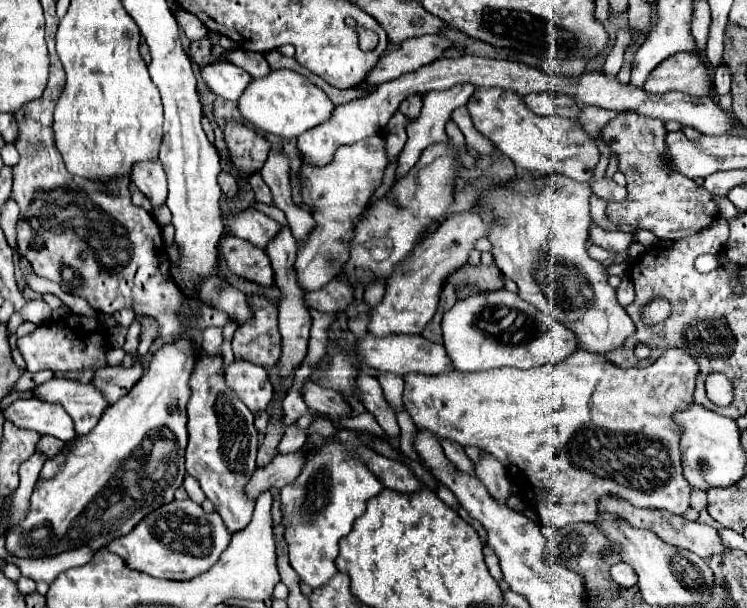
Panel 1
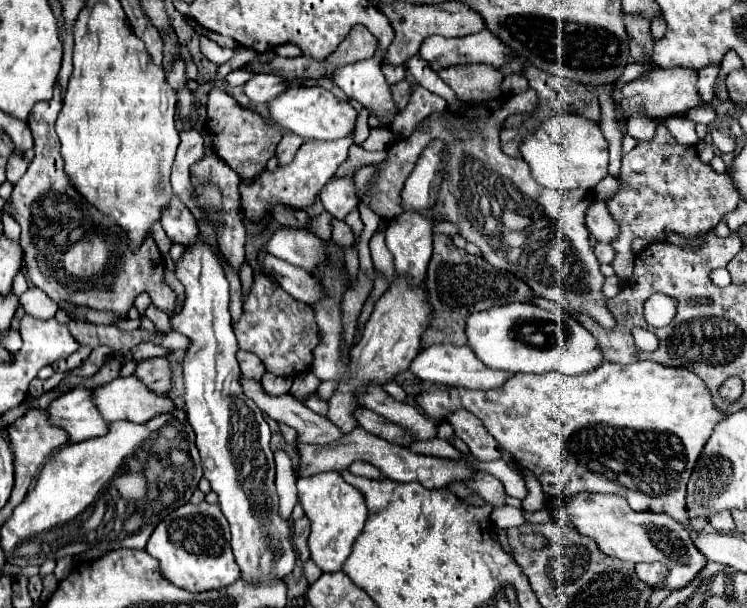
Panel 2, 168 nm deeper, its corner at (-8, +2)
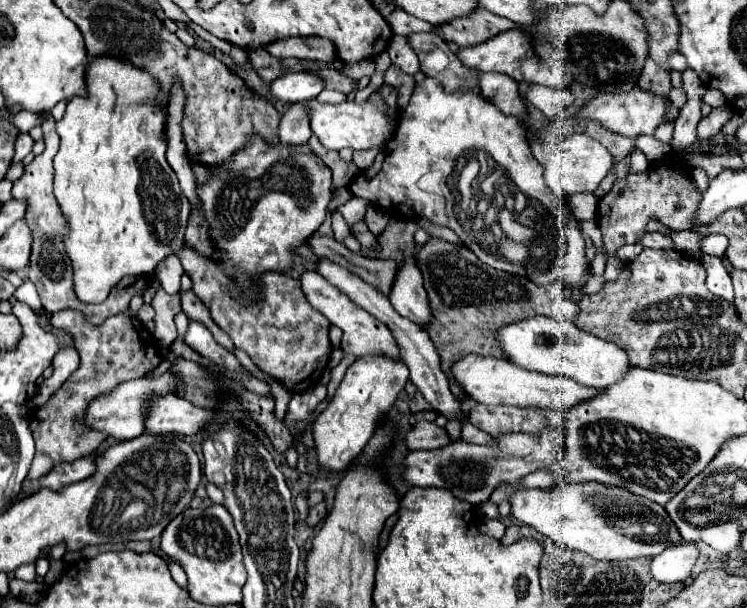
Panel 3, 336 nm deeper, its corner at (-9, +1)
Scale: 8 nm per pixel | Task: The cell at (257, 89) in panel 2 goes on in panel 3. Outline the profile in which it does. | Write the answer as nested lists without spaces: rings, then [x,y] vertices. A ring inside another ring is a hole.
[[[289,73],[271,83],[273,95],[287,103],[315,99],[323,89],[325,79],[317,73]]]

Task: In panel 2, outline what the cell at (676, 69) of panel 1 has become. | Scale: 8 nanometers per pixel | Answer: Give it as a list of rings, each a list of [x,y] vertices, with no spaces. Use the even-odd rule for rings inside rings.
[[[654,68],[652,72],[626,84],[622,90],[612,90],[612,98],[622,104],[624,118],[628,118],[630,114],[634,114],[640,108],[644,108],[648,112],[648,116],[652,116],[652,118],[664,118],[668,114],[684,112],[684,110],[704,104],[700,92],[696,88],[696,82],[698,82],[698,72],[694,72],[690,68],[668,68],[668,70]]]

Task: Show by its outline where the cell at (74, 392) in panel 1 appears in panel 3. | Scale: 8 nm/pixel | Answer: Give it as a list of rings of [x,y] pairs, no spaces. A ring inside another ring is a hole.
[[[165,395],[155,397],[147,407],[147,431],[161,433],[177,433],[177,435],[195,435],[205,429],[213,411],[195,407],[183,397]]]

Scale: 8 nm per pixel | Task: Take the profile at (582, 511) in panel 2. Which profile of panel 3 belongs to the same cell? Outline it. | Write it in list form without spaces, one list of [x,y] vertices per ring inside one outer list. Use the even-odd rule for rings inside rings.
[[[563,481],[557,487],[549,489],[517,489],[509,495],[507,499],[511,503],[511,515],[533,529],[537,529],[541,535],[553,539],[555,543],[575,549],[575,551],[585,551],[593,559],[605,559],[605,561],[621,561],[629,557],[639,557],[639,555],[659,555],[663,549],[669,545],[677,545],[683,539],[679,537],[679,531],[675,529],[675,523],[671,517],[665,513],[665,509],[645,497],[635,497],[627,489],[619,487],[607,487],[603,483],[587,481],[587,483],[567,483]]]

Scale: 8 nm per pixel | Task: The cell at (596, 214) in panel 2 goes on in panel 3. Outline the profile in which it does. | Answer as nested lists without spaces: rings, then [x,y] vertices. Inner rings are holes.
[[[579,193],[579,195],[569,195],[567,205],[573,211],[573,215],[579,221],[593,221],[597,213],[597,199],[593,193]]]

